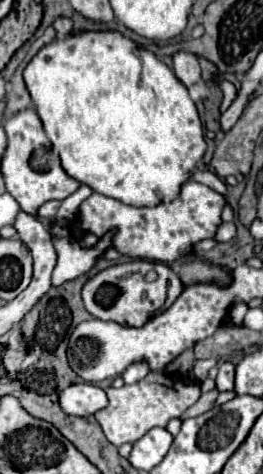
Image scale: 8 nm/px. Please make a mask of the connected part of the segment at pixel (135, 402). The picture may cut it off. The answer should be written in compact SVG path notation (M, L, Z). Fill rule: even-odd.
M162 371L148 373L142 381L134 385L124 385L122 389L108 387L108 407L100 409L94 417L100 423L106 439L120 447L124 443L138 441L144 433L148 433L154 427L166 427L170 419L180 417L188 407L192 407L200 397L200 385L198 383L184 383L184 379L174 379L172 375L166 375Z

